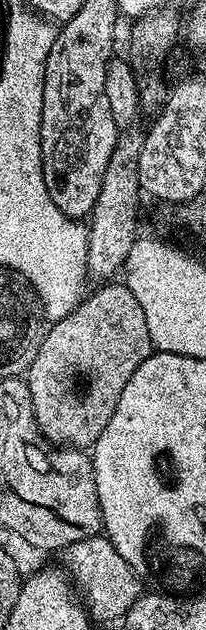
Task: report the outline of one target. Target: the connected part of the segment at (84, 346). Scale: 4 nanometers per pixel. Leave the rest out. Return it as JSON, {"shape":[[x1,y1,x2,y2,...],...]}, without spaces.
{"shape":[[119,281,96,287,99,288,92,295,90,292,64,319,46,328,37,353,25,372,39,432,60,447,94,448,97,437,101,437,105,425,109,425,109,417,113,417,117,409,117,401,121,401,121,389,125,389,137,365,153,354,149,325,145,325,145,313,137,297,133,297,130,289]]}

